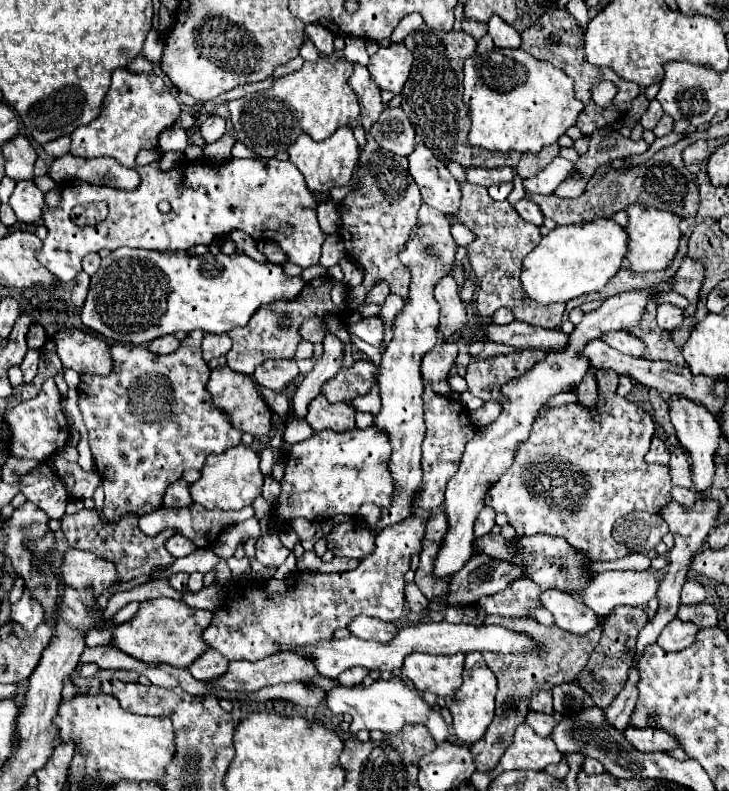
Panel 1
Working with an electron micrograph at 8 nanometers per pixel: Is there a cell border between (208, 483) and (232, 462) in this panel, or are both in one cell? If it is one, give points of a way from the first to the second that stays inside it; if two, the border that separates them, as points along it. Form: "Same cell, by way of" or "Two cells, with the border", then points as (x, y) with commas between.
Same cell, by way of (220, 473)

